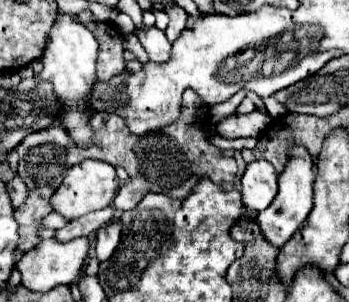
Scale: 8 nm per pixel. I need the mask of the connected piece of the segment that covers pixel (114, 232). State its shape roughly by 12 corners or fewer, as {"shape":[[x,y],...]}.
{"shape":[[113,220],[95,232],[95,254],[101,262],[121,240],[121,222]]}

